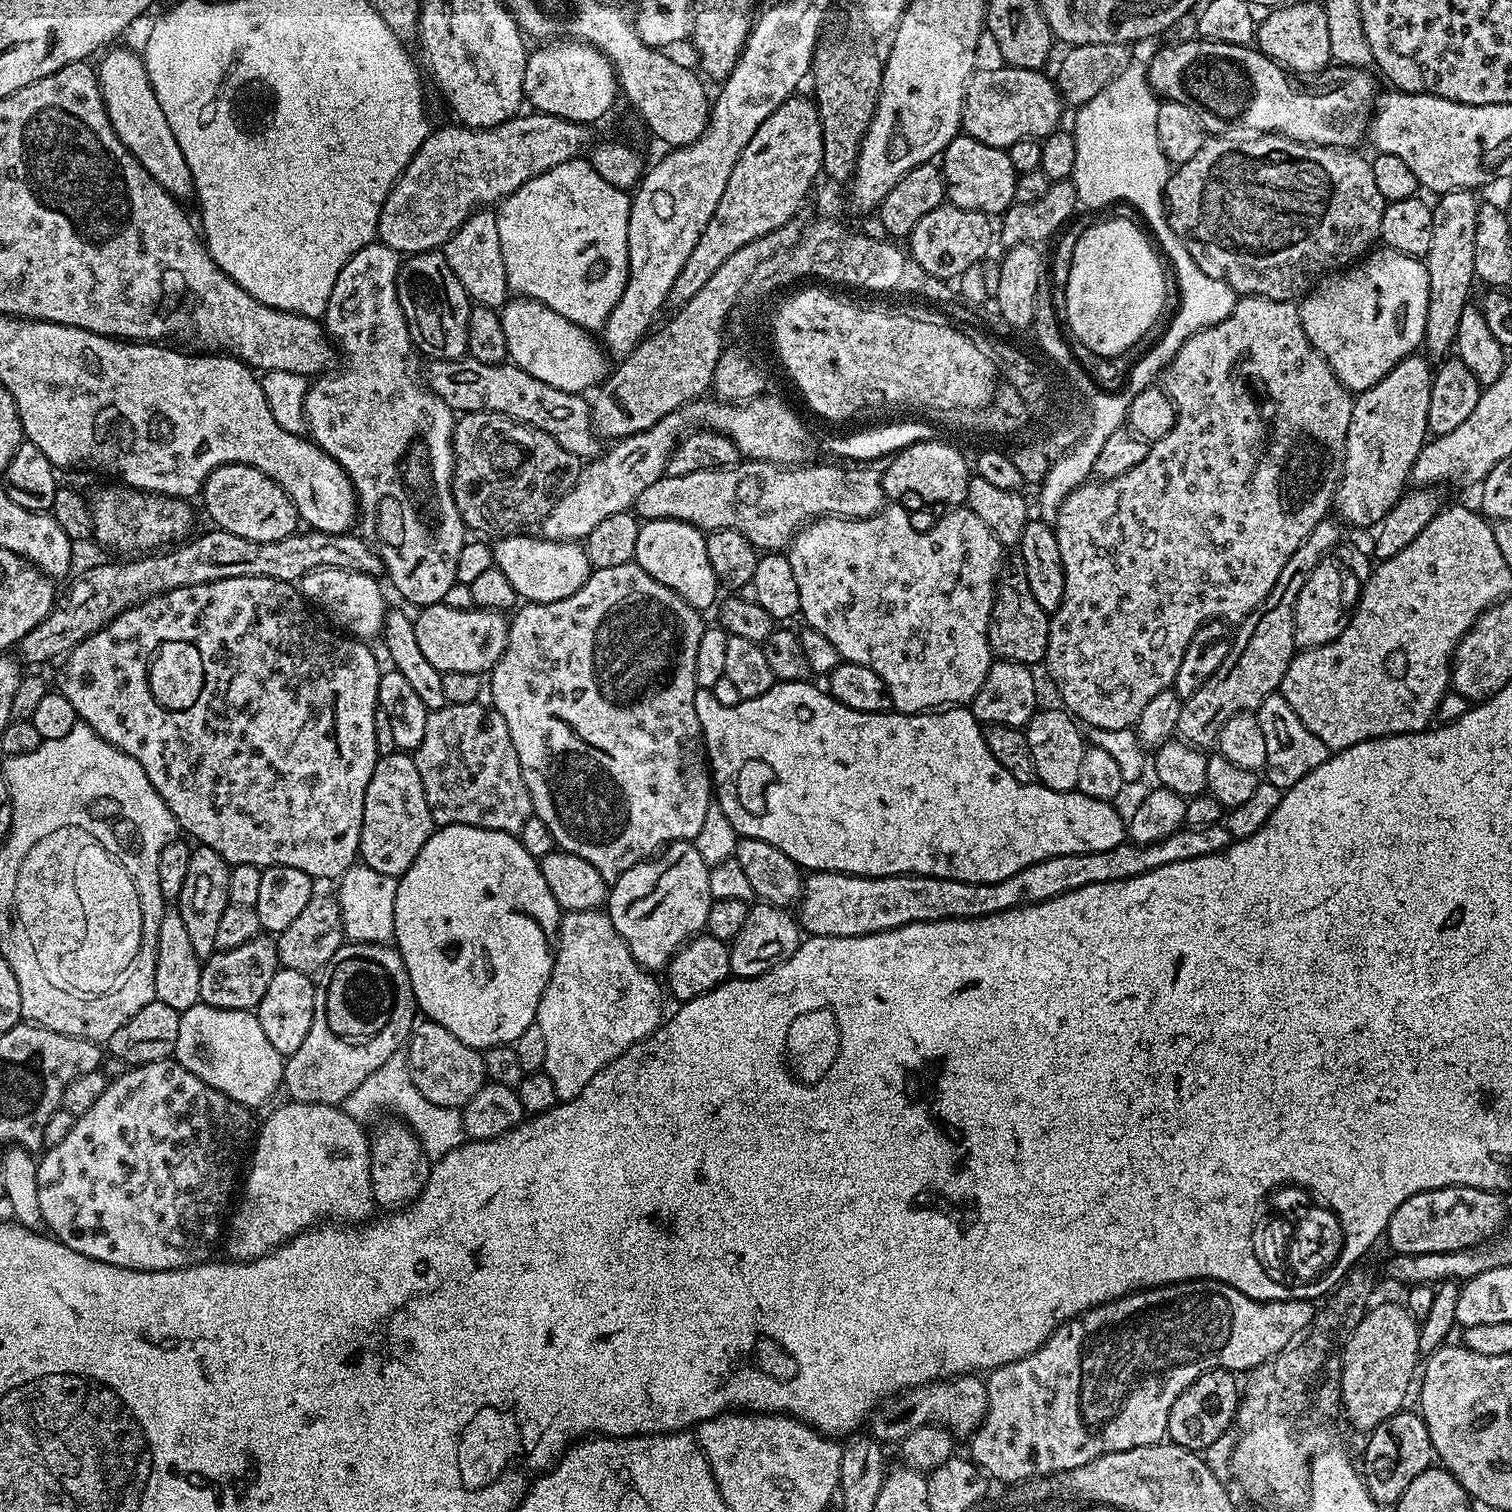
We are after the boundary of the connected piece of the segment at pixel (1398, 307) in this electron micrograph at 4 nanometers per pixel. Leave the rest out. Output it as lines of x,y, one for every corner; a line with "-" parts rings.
1380,246
1359,262
1325,275
1298,307
1308,341
1324,355
1344,387
1359,394
1421,347
1429,298
1427,263

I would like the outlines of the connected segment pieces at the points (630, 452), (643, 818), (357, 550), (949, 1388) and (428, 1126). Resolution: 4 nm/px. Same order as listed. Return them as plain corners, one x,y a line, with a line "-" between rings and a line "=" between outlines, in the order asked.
764,394
746,404
726,404
716,398
708,399
697,398
691,401
686,411
672,412
650,430
627,436
625,440
617,440
609,447
612,448
609,452
607,449
597,458
589,459
581,467
573,488
543,520
543,539
580,542
587,538
594,526
598,526
598,522
606,522
610,514
629,511
635,505
638,494
642,494
646,486
654,486
654,482
665,475
668,457
672,455
672,449
676,447
682,433
689,427
688,416
700,423
697,425
714,432
723,432
730,437
737,446
746,450
746,458
749,460
768,460
781,466
796,466
807,461
804,459
808,456
808,432
787,403
772,406
764,402
=
634,562
597,568
588,575
582,590
574,590
570,598
545,604
521,603
508,625
506,650
500,661
492,667
492,707
502,714
502,718
506,718
506,726
518,754
522,778
532,799
534,815
546,822
550,834
554,834
557,845
563,851
578,854
578,858
586,858
586,862
590,862
590,866
594,866
594,870
607,882
617,880
636,863
648,860
676,840
695,841
706,819
706,810
714,803
708,754
696,713
694,658
698,655
698,642
706,627
705,621
700,621
700,616
701,613
691,608
681,596
674,594
674,590
650,578
650,574
646,574
646,570
=
213,527
211,531
201,536
193,535
187,542
177,543
167,550
129,559
132,560
129,564
96,564
86,569
65,592
57,595
50,614
20,640
19,659
25,665
59,661
72,652
74,646
105,628
118,614
143,600
182,586
202,586
222,578
274,578
296,584
317,568
344,568
375,578
383,577
386,572
381,553
379,556
366,541
348,532
331,536
315,530
295,531
274,542
254,542
238,534
230,534
225,528
=
965,1374
932,1384
919,1384
905,1388
881,1399
870,1417
871,1435
881,1442
899,1442
914,1429
927,1424
939,1424
948,1429
953,1437
971,1438
988,1413
988,1385
979,1375
=
403,1051
395,1052
382,1067
374,1070
374,1074
370,1074
370,1078
366,1078
366,1082
354,1090
354,1094
345,1098
342,1107
346,1114
350,1114
350,1118
361,1122
368,1122
371,1116
379,1112
397,1112
400,1115
397,1117
420,1139
420,1145
429,1158
445,1156
451,1148
458,1147
466,1140
460,1117
461,1109
434,1106
434,1102
422,1098
418,1086
414,1086
408,1069
408,1058

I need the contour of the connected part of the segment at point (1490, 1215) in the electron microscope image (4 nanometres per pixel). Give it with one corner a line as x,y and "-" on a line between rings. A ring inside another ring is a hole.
1435,1188
1406,1198
1388,1223
1386,1241
1396,1254
1442,1254
1446,1250
1466,1250
1488,1240
1509,1219
1505,1197
1481,1188

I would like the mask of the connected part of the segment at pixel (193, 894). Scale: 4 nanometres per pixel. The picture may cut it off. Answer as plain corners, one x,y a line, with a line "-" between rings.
203,846
193,847
190,854
190,867
186,880
182,885
178,899
178,907
182,914
182,923
190,934
190,943
194,946
194,954
200,961
211,958
217,951
214,938
218,931
218,922
228,909
228,887
230,886
230,865
214,850

